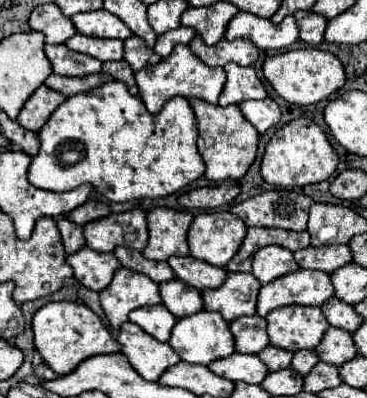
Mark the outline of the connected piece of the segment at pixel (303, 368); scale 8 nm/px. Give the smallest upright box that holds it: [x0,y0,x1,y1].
[291,349,317,377]

